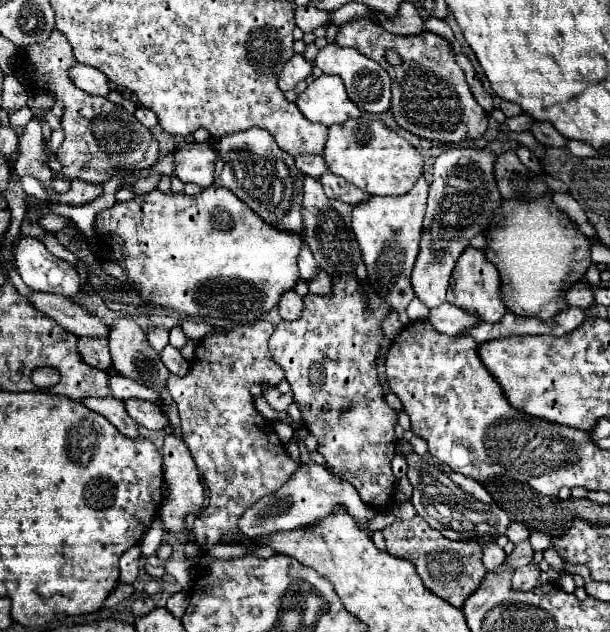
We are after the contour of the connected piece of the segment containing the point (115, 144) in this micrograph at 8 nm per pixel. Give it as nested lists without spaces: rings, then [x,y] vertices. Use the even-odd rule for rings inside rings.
[[[54,28],[46,44],[32,44],[28,48],[18,48],[20,68],[28,72],[28,86],[32,90],[42,90],[54,98],[54,102],[64,104],[64,141],[57,152],[62,164],[62,174],[72,178],[82,178],[88,182],[102,184],[114,170],[122,168],[150,168],[158,160],[158,142],[152,132],[142,126],[135,116],[122,107],[118,108],[108,98],[92,96],[80,90],[70,80],[70,68],[76,64],[74,52],[66,36]]]

